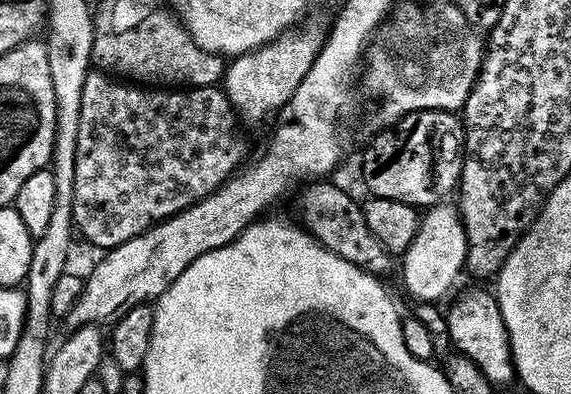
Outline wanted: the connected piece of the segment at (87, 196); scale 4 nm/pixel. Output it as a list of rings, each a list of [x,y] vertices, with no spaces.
[[[91,70],[86,78],[84,93],[82,94],[82,108],[80,109],[80,133],[78,134],[78,152],[76,153],[76,181],[74,182],[74,225],[75,228],[94,247],[103,247],[103,252],[109,253],[115,247],[124,245],[145,231],[151,231],[158,224],[166,222],[181,211],[187,211],[209,195],[215,195],[218,190],[229,183],[235,175],[243,170],[246,159],[246,147],[238,140],[234,132],[236,115],[230,106],[230,98],[221,86],[195,87],[193,89],[147,89],[142,85],[131,85],[126,81],[119,81],[115,76],[101,70]]]

